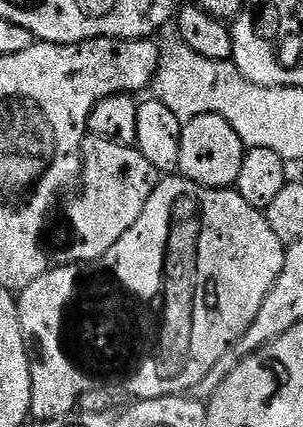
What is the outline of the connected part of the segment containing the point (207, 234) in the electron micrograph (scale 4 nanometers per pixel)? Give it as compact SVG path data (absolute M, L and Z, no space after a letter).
M179 174L165 175L157 183L156 189L152 191L146 202L146 207L142 209L142 214L138 214L138 222L134 222L134 226L130 226L130 230L126 230L126 234L122 234L118 242L120 248L128 248L128 252L132 252L136 244L140 244L140 252L164 252L164 256L156 256L156 260L168 260L168 324L164 324L164 304L156 308L156 304L152 304L152 300L144 300L144 296L140 296L136 288L128 288L128 284L120 280L120 272L116 272L116 268L108 264L108 260L112 260L112 252L106 250L102 258L87 261L92 276L84 274L84 262L72 262L72 272L76 272L76 280L72 280L72 293L69 294L68 300L64 300L64 308L60 308L60 337L58 337L60 356L68 360L68 368L78 373L80 380L86 381L89 390L95 390L95 388L120 390L130 384L136 384L132 376L136 376L136 368L140 368L140 372L144 372L144 400L162 398L160 392L166 393L167 396L179 396L196 389L198 382L202 382L202 378L210 374L214 362L218 362L218 358L222 358L222 354L226 354L226 350L230 350L230 346L234 346L238 338L246 334L250 322L254 322L254 314L258 314L262 302L266 302L266 294L270 294L278 274L282 274L282 262L286 251L286 245L278 242L274 230L270 230L267 215L261 209L250 206L246 198L239 196L232 188L207 188Z

